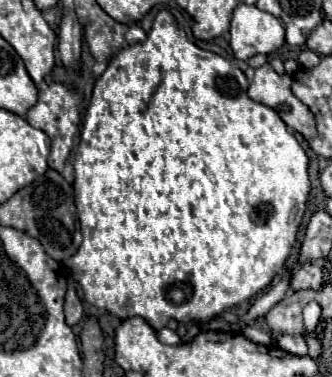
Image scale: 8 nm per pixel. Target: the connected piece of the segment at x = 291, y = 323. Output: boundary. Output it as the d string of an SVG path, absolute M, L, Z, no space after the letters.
M303 290L303 292L291 292L289 296L285 296L277 306L273 306L267 314L265 314L265 322L269 326L269 330L275 336L281 334L289 334L289 336L303 336L305 334L305 326L303 326L303 318L301 318L301 310L315 300L315 292L313 290Z

